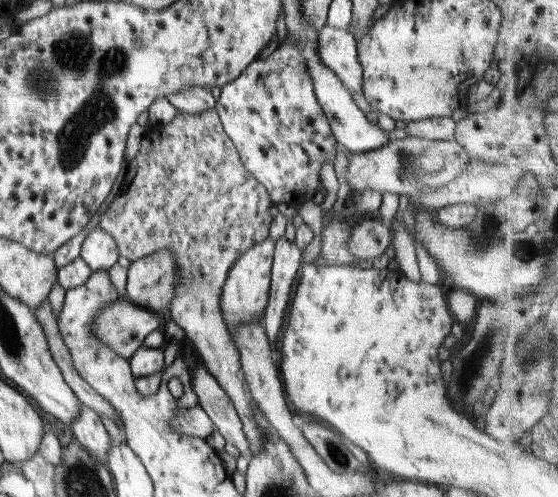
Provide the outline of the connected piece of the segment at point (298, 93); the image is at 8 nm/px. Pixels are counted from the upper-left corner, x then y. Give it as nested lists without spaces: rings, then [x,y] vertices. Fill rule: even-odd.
[[[288,36],[264,62],[250,63],[238,78],[221,87],[222,94],[215,104],[223,130],[239,153],[242,165],[266,187],[275,204],[312,198],[320,184],[322,165],[329,161],[333,163],[335,158],[337,140],[316,101],[311,78],[304,56]]]

